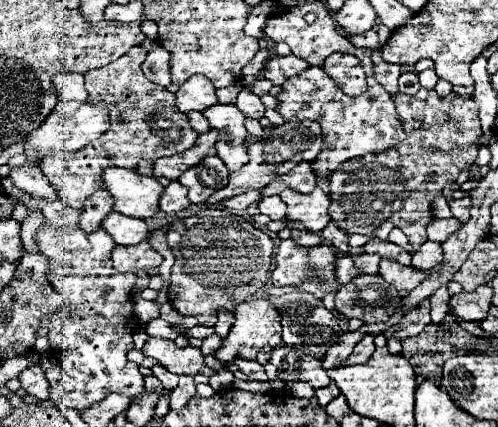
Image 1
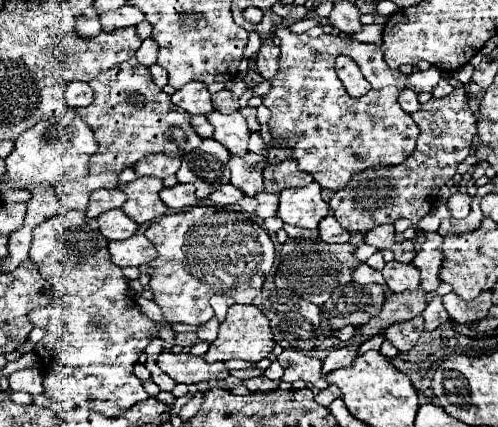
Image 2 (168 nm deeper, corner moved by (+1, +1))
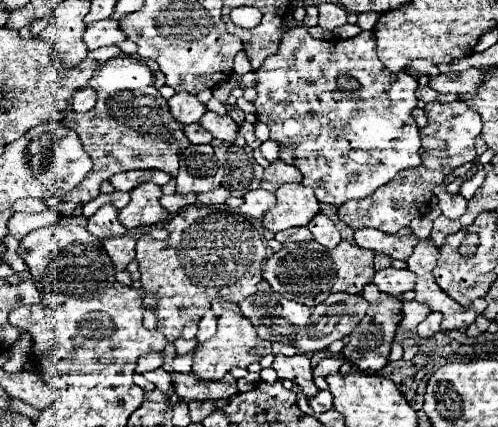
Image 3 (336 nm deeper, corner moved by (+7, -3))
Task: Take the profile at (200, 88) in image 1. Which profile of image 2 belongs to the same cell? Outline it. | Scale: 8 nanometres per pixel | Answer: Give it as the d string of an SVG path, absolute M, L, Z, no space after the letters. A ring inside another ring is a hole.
M190 81L172 95L172 103L190 115L208 115L214 107L210 101L210 91L202 81Z

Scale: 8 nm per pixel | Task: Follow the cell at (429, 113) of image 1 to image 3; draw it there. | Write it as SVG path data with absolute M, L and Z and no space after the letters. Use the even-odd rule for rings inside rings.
M456 99L450 103L428 103L424 107L428 115L428 125L420 131L422 135L422 147L420 147L420 157L422 163L418 167L408 167L400 171L388 185L382 185L376 189L376 193L348 201L338 209L340 221L344 221L352 229L360 227L374 227L384 233L396 233L402 227L410 225L412 219L422 217L428 213L432 189L440 183L444 183L444 177L450 175L454 169L472 163L476 159L476 149L474 149L474 139L480 135L482 121L476 111L472 111L464 101Z

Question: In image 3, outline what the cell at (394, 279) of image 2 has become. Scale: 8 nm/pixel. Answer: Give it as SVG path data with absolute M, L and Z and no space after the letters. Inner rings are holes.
M388 267L388 269L376 271L376 277L374 277L376 287L382 293L388 293L388 295L394 295L394 297L400 295L400 293L412 291L414 289L414 281L416 281L416 275L412 271L396 269L396 267Z

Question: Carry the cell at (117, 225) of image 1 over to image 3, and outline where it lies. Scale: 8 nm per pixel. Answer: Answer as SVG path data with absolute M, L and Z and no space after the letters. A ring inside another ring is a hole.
M104 205L100 207L90 219L88 219L88 227L86 227L94 237L98 239L106 239L106 237L116 237L122 235L126 231L126 227L122 227L122 223L118 221L118 209L114 205Z

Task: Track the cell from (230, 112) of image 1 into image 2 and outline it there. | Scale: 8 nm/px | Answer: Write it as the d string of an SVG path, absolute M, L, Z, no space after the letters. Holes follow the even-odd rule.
M212 111L206 115L206 119L214 125L214 135L212 135L214 141L222 143L232 155L242 157L248 153L250 129L240 113L224 115L220 111Z

